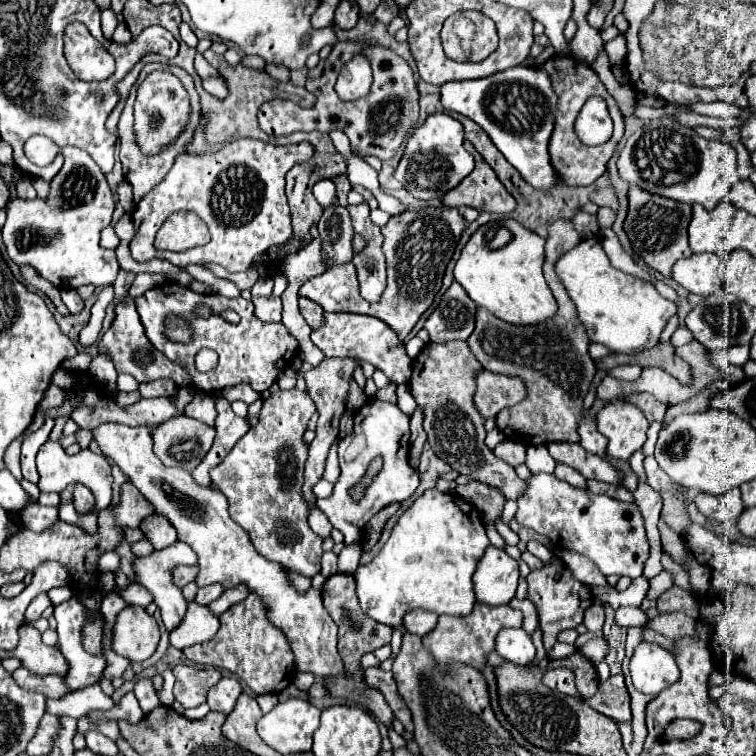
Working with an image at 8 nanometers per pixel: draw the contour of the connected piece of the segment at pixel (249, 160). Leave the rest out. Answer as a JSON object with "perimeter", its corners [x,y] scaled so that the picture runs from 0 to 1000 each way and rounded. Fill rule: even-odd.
{"perimeter":[[[311,184],[279,205],[237,205],[229,224],[181,269],[179,282],[173,284],[179,298],[179,316],[173,319],[176,343],[189,348],[202,340],[216,340],[234,353],[287,348],[306,361],[327,358],[337,337],[358,324],[377,321],[385,313],[377,231],[388,218],[409,213],[411,208],[414,192],[409,192],[409,187],[372,194],[340,184]],[[237,276],[258,279],[274,295],[279,319],[245,335],[205,329],[202,319],[210,298]]]}

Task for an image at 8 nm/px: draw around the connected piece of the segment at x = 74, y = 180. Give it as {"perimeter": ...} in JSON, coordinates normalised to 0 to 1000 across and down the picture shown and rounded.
{"perimeter":[[[102,194],[81,197],[86,216],[65,245],[65,261],[54,266],[17,263],[9,274],[4,319],[15,345],[41,351],[57,369],[75,382],[107,377],[142,380],[152,372],[157,348],[149,329],[131,324],[131,308],[147,295],[149,253],[128,216]]]}

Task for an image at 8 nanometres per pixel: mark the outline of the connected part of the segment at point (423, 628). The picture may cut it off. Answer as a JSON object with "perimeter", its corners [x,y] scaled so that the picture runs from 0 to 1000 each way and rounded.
{"perimeter":[[[544,806],[533,816],[536,835],[541,835],[546,840],[554,840],[554,843],[573,835],[575,827],[578,827],[578,813],[570,811],[570,808],[562,808],[562,806]]]}

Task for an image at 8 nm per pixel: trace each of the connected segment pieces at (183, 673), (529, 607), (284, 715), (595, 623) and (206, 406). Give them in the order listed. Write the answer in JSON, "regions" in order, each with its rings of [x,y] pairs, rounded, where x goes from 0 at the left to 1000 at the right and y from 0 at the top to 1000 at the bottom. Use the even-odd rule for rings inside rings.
{"regions":[[[[234,880],[229,893],[234,898],[229,919],[242,935],[261,935],[271,930],[276,909],[292,898],[287,885],[261,885],[253,880]]],[[[676,792],[676,798],[673,798],[679,806],[687,806],[687,808],[692,808],[692,832],[697,835],[697,837],[705,837],[710,829],[713,829],[713,813],[710,813],[710,808],[708,808],[708,800],[700,795],[700,792]]],[[[380,925],[343,951],[340,970],[372,999],[406,996],[411,993],[414,967],[422,962],[422,946],[425,940],[409,927]]],[[[782,800],[776,808],[774,808],[774,829],[779,835],[792,835],[798,829],[798,821],[800,821],[800,811],[798,811],[798,803],[795,800]]],[[[266,517],[258,520],[255,530],[245,538],[245,549],[247,552],[255,552],[255,554],[263,554],[269,557],[271,562],[279,562],[282,565],[282,557],[284,557],[284,533],[282,533],[282,525],[271,522],[266,525]]]]}

